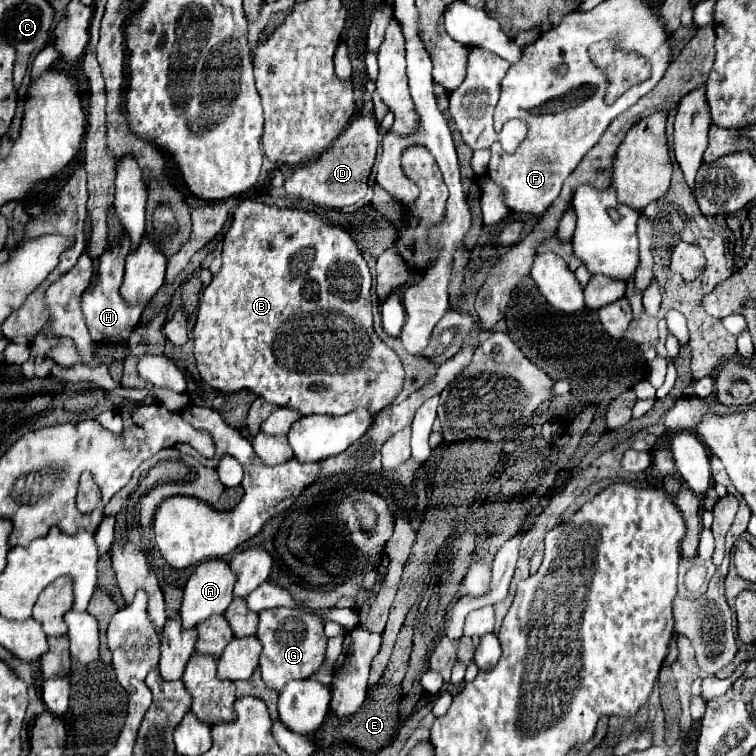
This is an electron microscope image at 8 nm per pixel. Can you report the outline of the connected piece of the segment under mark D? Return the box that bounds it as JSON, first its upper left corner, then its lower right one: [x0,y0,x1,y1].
[285,116,381,210]

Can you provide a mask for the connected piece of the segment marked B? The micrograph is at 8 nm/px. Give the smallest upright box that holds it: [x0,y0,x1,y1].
[193,200,405,416]

